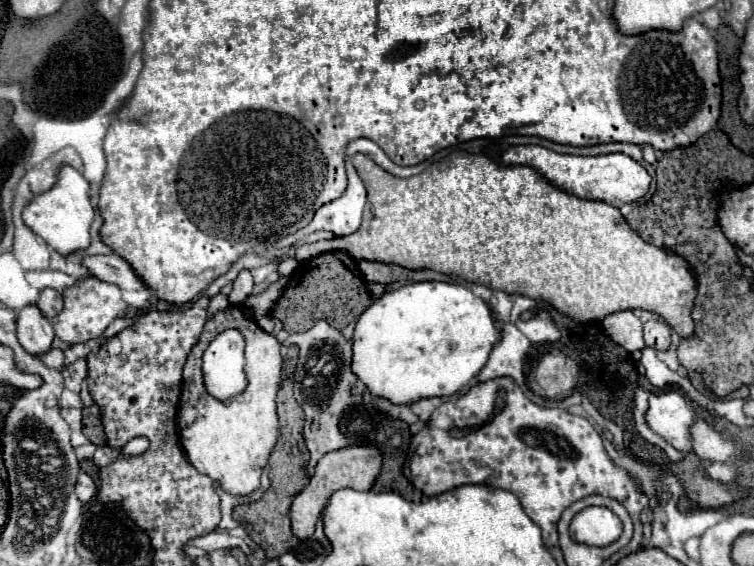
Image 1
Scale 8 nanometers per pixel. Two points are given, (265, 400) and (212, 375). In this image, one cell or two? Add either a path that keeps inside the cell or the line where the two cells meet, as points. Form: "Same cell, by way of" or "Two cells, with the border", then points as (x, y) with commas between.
Two cells, with the border (202, 356), (202, 374), (207, 393), (216, 397), (219, 401), (227, 402), (241, 395), (248, 385), (244, 356), (246, 348)

